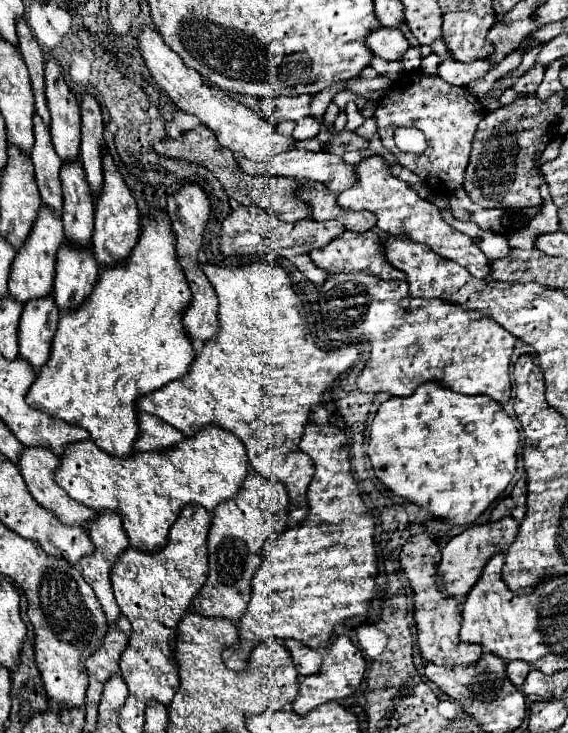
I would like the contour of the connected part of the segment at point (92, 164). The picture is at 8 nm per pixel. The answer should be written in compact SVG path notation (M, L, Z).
M82 94L82 146L80 164L86 172L90 190L94 196L102 190L102 152L104 152L104 118L98 102L90 94Z

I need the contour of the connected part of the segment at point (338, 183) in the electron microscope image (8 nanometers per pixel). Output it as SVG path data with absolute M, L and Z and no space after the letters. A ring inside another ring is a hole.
M290 148L282 154L276 154L274 158L266 160L266 162L250 162L248 158L242 158L238 154L238 166L250 174L250 176L260 176L260 174L268 174L268 176L290 176L290 178L296 178L296 180L308 180L308 182L320 182L324 184L330 192L338 194L346 188L350 188L354 182L356 182L356 174L354 174L354 168L350 164L346 164L340 156L334 156L334 154L328 154L328 152L310 152L310 150L296 150L296 148Z

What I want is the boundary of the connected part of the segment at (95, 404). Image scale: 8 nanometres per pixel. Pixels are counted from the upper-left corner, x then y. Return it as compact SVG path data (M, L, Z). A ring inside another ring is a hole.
M164 214L158 222L144 216L140 240L130 258L118 268L104 268L90 298L78 310L70 310L60 316L50 360L38 372L36 382L26 394L28 406L88 430L96 446L116 458L132 456L134 442L138 440L136 400L168 382L184 378L196 358L190 338L182 328L182 310L188 302L190 290L182 274L182 266L178 266L168 216Z

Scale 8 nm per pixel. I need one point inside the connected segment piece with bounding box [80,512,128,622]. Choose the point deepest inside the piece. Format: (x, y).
(106, 531)

